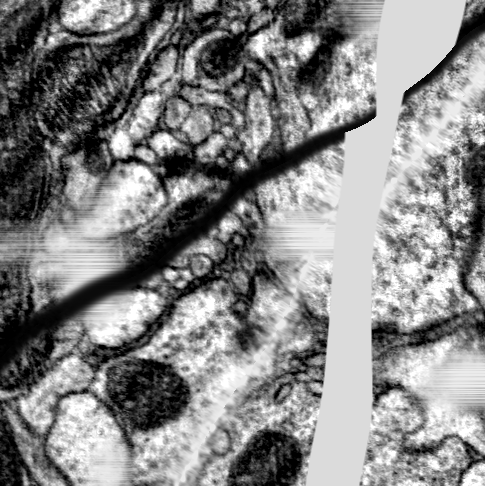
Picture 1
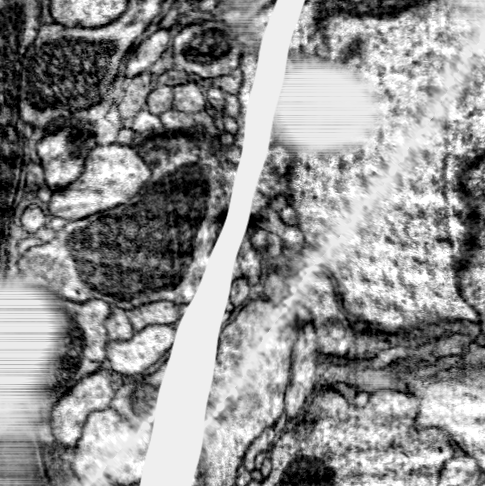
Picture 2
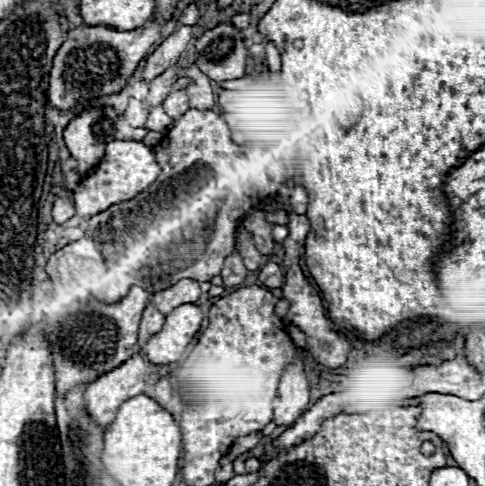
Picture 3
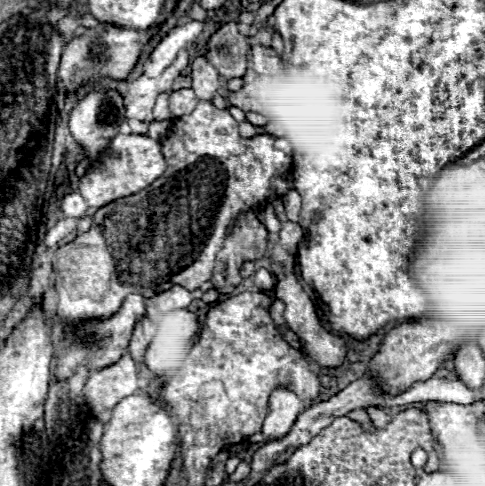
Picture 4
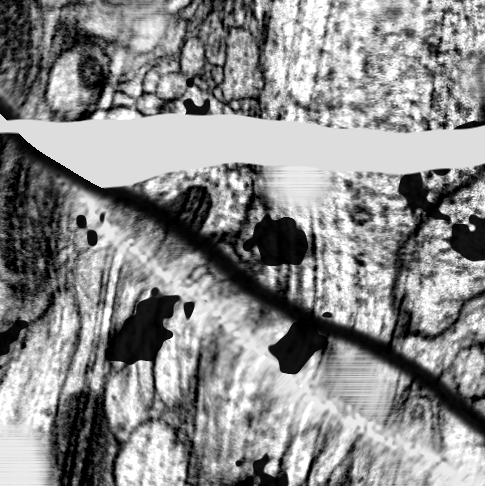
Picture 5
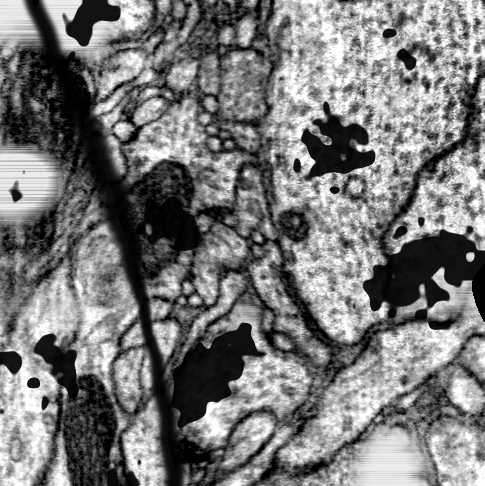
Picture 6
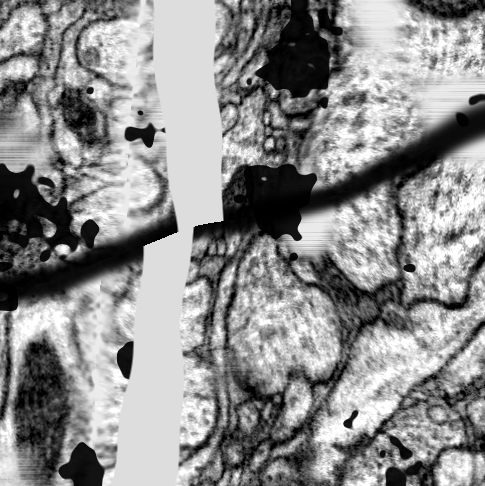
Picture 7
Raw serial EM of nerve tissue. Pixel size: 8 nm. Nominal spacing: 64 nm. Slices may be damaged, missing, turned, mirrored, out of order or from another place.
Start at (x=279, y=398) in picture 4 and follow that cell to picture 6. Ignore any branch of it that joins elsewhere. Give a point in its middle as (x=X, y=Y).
(x=253, y=431)

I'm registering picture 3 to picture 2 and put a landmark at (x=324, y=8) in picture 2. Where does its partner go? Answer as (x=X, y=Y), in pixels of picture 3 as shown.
(x=304, y=3)

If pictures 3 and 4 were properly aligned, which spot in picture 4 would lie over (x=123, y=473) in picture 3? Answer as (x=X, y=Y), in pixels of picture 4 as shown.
(x=116, y=477)

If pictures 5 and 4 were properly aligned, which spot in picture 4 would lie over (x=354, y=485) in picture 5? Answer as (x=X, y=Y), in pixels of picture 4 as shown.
(x=339, y=460)

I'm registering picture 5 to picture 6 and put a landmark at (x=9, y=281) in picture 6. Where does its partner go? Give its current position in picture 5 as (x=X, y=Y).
(x=19, y=292)

